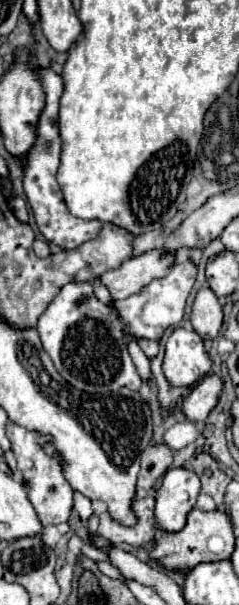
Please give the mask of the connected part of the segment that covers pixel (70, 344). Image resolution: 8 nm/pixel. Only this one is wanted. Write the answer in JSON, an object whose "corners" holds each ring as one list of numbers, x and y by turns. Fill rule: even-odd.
{"corners":[[192,261,176,263,166,277,154,279,142,289,142,293,114,301,114,305,104,305,98,301,90,281,72,281,60,289,48,309,40,315,36,331,42,339,44,351,54,361,56,371,72,387,78,387,86,393,106,393,120,387,138,391,142,379,138,377,134,361,128,353,126,337,132,337,134,341,160,341,164,331,170,325,180,323,184,317,184,305,194,281,196,265]]}

